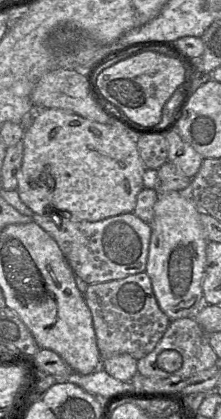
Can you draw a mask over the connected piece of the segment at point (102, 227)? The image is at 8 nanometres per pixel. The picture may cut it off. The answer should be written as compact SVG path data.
M51 212L53 213L48 213L48 215L34 213L32 220L56 241L74 274L79 276L88 285L123 279L129 275L146 270L151 227L150 224L135 216L133 212L112 216L96 222L65 219L63 213L69 212Z

